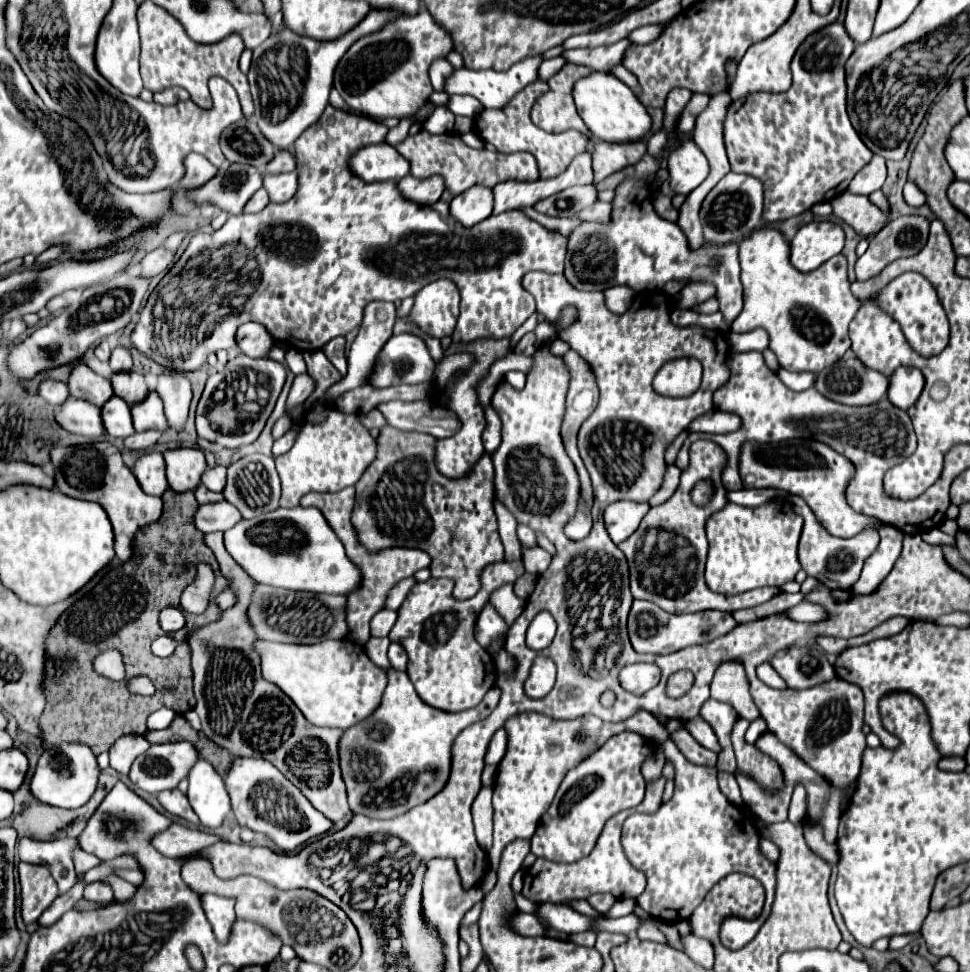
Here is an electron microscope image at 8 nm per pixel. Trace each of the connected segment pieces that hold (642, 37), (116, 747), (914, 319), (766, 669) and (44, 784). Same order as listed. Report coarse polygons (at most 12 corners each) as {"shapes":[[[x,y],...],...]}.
{"shapes":[[[647,25],[632,31],[628,39],[649,44],[662,33],[662,25]],[[138,734],[118,738],[110,766],[128,776],[134,756],[152,744]],[[918,272],[900,274],[876,304],[900,324],[920,356],[948,344],[936,288]],[[760,664],[758,678],[772,688],[786,688],[770,664]],[[88,746],[40,756],[30,788],[44,804],[80,808],[100,766]]]}

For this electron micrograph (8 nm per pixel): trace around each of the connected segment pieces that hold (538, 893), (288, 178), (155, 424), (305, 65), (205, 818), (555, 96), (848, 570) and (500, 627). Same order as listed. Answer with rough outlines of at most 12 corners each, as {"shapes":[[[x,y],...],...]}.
{"shapes":[[[666,780],[612,816],[588,858],[536,860],[522,896],[534,904],[610,892],[638,898],[646,888],[620,846],[626,816],[654,814]],[[298,172],[264,176],[272,202],[288,202],[298,190]],[[156,392],[132,406],[136,432],[166,432],[168,422]],[[370,12],[342,40],[284,30],[254,48],[260,132],[292,150],[322,116],[334,68],[394,16]],[[198,760],[188,800],[206,828],[232,812],[224,778]],[[564,64],[548,80],[550,92],[532,108],[546,132],[574,128],[590,138],[576,104],[574,84],[588,66]],[[800,496],[804,518],[798,556],[806,574],[850,590],[878,532],[836,538]],[[488,604],[476,622],[482,648],[504,640],[508,624]]]}

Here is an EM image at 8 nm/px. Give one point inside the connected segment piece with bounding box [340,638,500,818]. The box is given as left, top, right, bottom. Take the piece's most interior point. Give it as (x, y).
(400, 757)

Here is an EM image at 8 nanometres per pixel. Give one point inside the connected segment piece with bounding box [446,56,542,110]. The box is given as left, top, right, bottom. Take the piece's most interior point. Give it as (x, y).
(494, 89)

